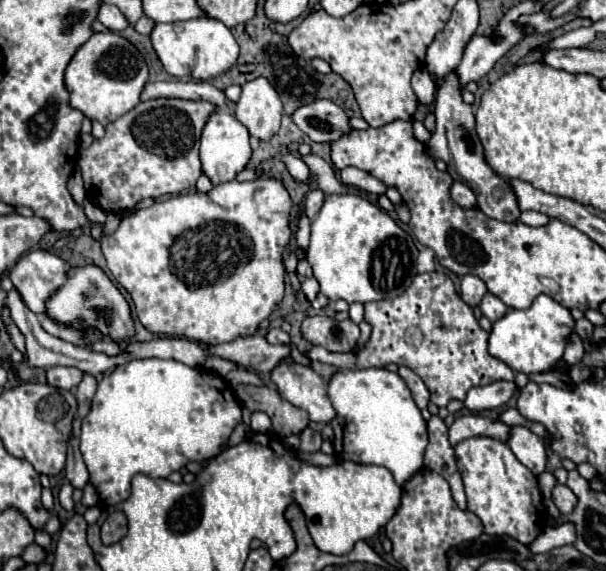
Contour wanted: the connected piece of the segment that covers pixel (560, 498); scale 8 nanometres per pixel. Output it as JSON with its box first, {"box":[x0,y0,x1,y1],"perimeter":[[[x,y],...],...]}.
{"box":[553,485,575,513],"perimeter":[[[555,485],[553,487],[553,503],[561,513],[571,513],[575,507],[575,495],[567,485]]]}

